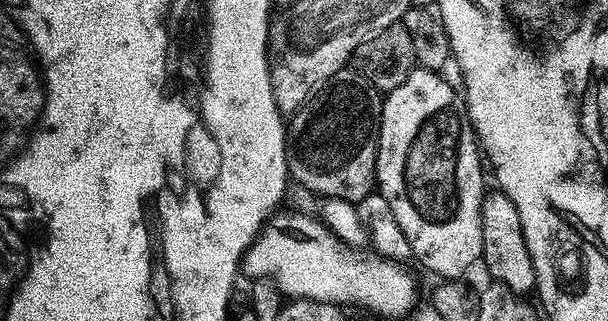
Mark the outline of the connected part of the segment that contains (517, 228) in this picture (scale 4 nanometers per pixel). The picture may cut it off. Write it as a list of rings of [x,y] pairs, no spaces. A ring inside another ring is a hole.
[[[498,188],[485,193],[480,209],[482,224],[482,266],[488,269],[493,283],[502,285],[516,296],[532,294],[536,288],[536,273],[530,260],[530,252],[526,248],[526,240],[522,232],[522,220],[518,220],[518,208],[514,208],[514,200],[506,196]]]

